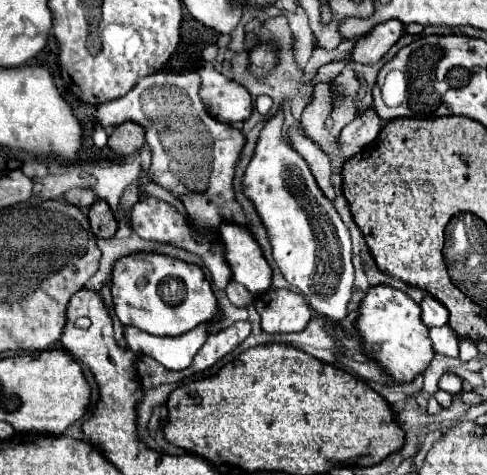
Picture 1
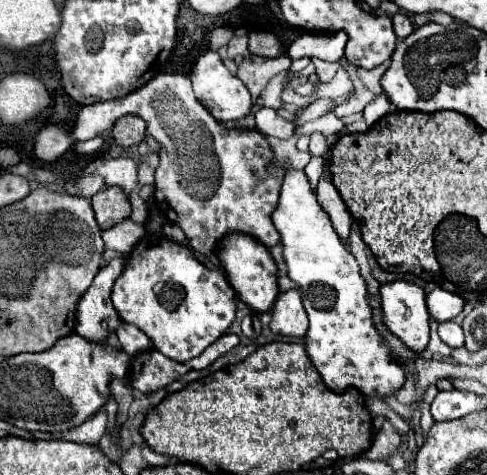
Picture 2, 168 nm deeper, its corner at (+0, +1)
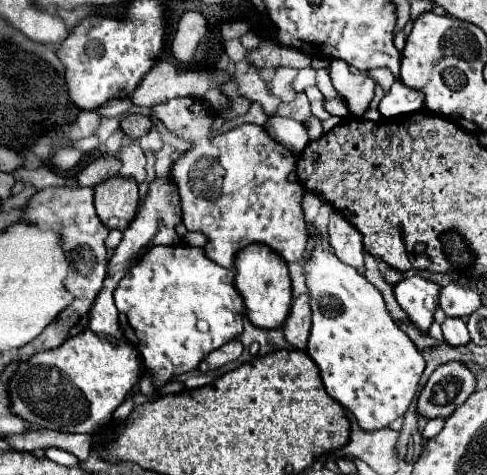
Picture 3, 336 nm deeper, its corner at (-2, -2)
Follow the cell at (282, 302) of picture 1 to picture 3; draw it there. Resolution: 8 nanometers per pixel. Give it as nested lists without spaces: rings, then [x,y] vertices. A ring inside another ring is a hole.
[[[300,295],[298,299],[294,299],[292,309],[282,325],[284,337],[290,345],[294,345],[296,349],[306,349],[306,341],[308,341],[308,333],[310,333],[310,305],[308,305],[308,295]]]

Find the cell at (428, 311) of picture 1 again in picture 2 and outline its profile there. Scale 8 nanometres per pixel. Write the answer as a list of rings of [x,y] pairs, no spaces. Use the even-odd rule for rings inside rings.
[[[436,286],[428,294],[428,310],[430,310],[432,318],[438,322],[446,322],[446,320],[456,318],[464,310],[464,304],[466,304],[466,300],[460,294],[448,292],[440,286]]]

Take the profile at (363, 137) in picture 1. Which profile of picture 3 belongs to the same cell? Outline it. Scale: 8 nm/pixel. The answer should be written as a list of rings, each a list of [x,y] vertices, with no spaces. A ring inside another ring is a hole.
[[[396,81],[390,87],[390,91],[382,97],[378,111],[382,117],[414,113],[414,111],[422,109],[422,99],[424,97],[420,97],[420,93],[414,93],[414,89],[408,89],[406,85],[400,85],[400,81]]]

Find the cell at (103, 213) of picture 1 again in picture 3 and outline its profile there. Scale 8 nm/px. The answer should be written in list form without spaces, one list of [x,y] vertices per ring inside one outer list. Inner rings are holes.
[[[112,177],[96,185],[96,213],[108,229],[124,231],[138,211],[138,183]]]

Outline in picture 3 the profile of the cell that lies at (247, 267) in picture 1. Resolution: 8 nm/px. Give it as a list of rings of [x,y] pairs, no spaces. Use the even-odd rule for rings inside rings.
[[[254,243],[236,253],[234,267],[236,267],[236,289],[244,299],[248,319],[262,329],[280,327],[292,303],[292,287],[284,259],[266,245]]]

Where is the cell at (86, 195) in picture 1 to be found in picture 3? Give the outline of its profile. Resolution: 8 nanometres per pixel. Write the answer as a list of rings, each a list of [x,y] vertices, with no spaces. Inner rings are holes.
[[[104,155],[104,157],[92,161],[90,165],[86,165],[80,171],[78,185],[80,187],[96,187],[96,185],[100,185],[106,179],[116,177],[118,169],[120,169],[120,161],[116,157],[112,157],[112,155]]]

